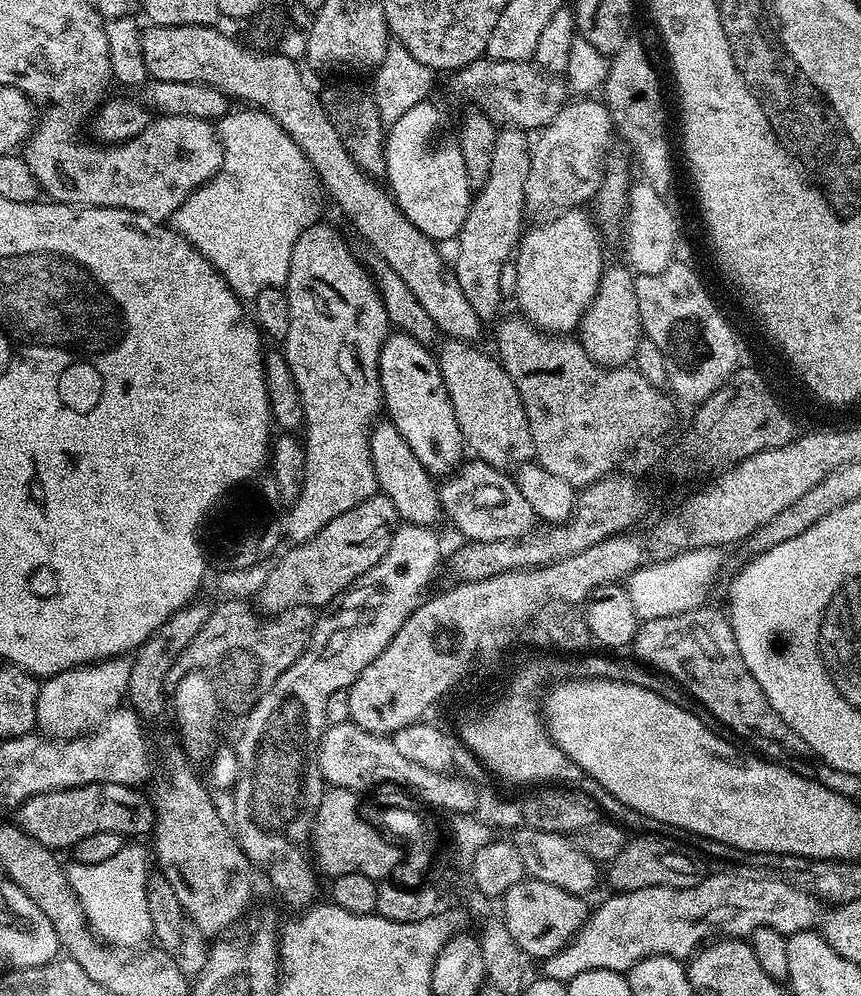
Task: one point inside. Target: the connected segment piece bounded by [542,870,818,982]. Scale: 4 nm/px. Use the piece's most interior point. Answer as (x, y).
(657, 921)

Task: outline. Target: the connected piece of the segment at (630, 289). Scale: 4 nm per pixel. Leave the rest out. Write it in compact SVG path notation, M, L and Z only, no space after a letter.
M627 266L605 267L603 274L600 275L598 290L583 318L580 319L578 329L580 345L601 368L623 368L635 361L638 342L643 336L644 327L638 314L636 276Z

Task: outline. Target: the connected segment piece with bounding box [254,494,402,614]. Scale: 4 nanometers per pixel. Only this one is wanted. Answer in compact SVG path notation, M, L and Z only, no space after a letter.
M382 494L366 498L358 506L346 510L346 514L338 514L338 518L322 526L317 536L292 546L277 564L271 565L266 584L254 597L259 611L275 614L289 612L292 608L316 610L328 605L382 559L401 523L394 502Z

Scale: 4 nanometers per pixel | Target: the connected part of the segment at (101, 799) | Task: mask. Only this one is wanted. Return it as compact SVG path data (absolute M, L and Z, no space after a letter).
M87 784L77 788L63 788L53 792L43 792L34 794L26 803L19 805L15 809L15 823L19 824L26 834L38 838L42 846L53 850L60 848L75 849L82 838L90 838L90 834L102 834L103 832L114 830L118 835L125 838L142 838L153 831L156 826L156 811L152 809L151 799L147 795L140 793L139 787L130 784Z

